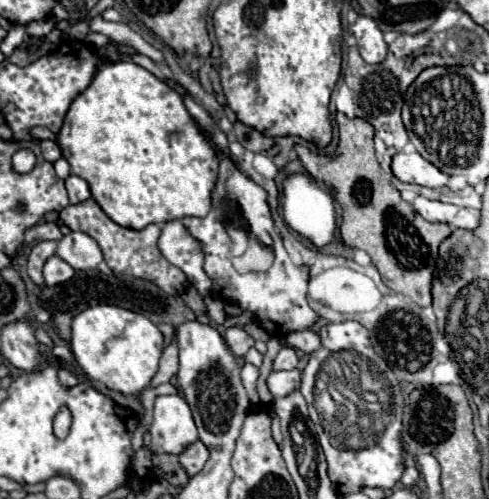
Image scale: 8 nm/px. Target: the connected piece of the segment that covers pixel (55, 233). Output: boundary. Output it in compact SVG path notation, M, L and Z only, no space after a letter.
M41 223L41 225L35 225L31 227L27 233L25 233L25 239L27 243L35 241L35 239L51 239L51 241L59 241L63 237L61 229L57 223Z

